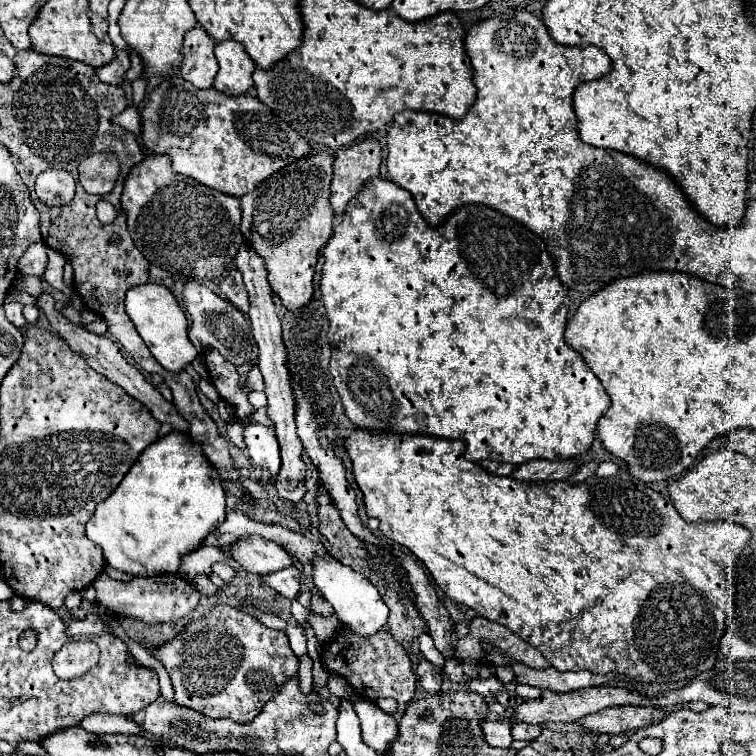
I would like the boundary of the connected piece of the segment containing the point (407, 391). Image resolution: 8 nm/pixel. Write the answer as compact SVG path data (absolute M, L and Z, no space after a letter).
M372 178L364 184L364 188L350 200L342 222L336 224L332 238L322 250L324 266L320 292L322 302L330 320L328 342L332 346L330 356L330 374L336 392L344 404L346 416L352 420L356 428L378 432L378 434L420 434L434 438L462 438L466 442L464 456L472 462L480 462L484 458L508 464L524 464L528 460L544 458L544 460L570 460L584 456L592 440L596 436L596 424L600 416L610 408L610 396L600 386L600 380L590 372L588 364L564 342L564 328L568 316L568 294L562 282L556 276L554 262L546 252L546 244L542 238L534 236L530 230L512 222L506 216L500 216L488 208L462 208L454 212L442 226L432 228L422 214L418 212L414 198L398 188L394 182L384 178Z

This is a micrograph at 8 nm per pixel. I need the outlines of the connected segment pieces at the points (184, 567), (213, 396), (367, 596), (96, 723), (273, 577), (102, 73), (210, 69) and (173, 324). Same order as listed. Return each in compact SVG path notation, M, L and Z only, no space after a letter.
M214 546L198 548L196 552L182 556L182 564L178 568L178 574L186 576L190 580L196 578L198 574L206 574L217 587L223 589L225 583L219 576L212 573L211 567L214 562L222 562L224 556L226 556L226 550L222 550L222 548L214 548Z
M201 377L198 382L198 386L202 393L214 404L217 404L220 401L220 396L212 382L209 380L209 377Z
M316 556L312 560L312 578L314 578L316 588L322 592L324 600L332 604L332 608L336 610L338 620L344 626L352 628L358 634L370 636L386 624L388 608L382 602L382 596L378 594L378 590L360 572L350 570L348 566L340 564L338 560L334 560L330 556Z
M90 714L82 722L82 728L88 732L122 732L122 734L140 734L142 730L132 724L130 718L124 716L110 716L110 714Z
M288 566L284 570L272 572L268 576L262 576L264 584L268 584L272 590L276 590L280 596L294 600L298 596L300 586L300 572L294 566Z
M116 48L116 58L104 66L100 66L96 70L98 78L102 82L110 82L110 84L122 84L122 76L126 74L126 70L130 68L130 58L128 58L128 52L126 50L120 50Z
M192 28L184 40L184 62L182 76L196 88L210 88L218 72L218 60L214 56L216 40L202 28Z
M148 282L148 284L132 288L126 294L126 312L134 320L138 334L142 336L148 350L152 352L152 356L158 360L162 368L166 368L168 372L180 372L196 360L198 350L188 340L188 320L182 308L178 306L174 294L166 286Z

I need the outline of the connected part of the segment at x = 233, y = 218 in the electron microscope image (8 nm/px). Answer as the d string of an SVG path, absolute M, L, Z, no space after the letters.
M150 154L130 170L124 182L122 208L138 250L152 266L172 274L194 280L220 278L244 244L238 198L174 172L168 156Z

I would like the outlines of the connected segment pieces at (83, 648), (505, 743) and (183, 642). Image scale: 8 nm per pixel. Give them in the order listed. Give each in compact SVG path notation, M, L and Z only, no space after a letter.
M68 642L54 656L54 668L60 678L78 678L98 662L98 646L92 642Z
M490 720L490 722L482 722L482 734L484 734L484 742L496 748L508 748L512 742L510 736L510 724L506 720Z
M216 604L206 616L194 618L180 634L160 644L150 654L168 670L176 704L198 710L210 718L232 718L240 724L254 720L262 712L264 704L274 698L280 686L296 676L300 662L288 644L286 632L270 630L230 604Z

